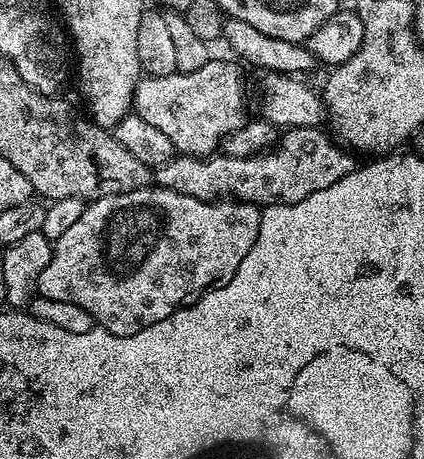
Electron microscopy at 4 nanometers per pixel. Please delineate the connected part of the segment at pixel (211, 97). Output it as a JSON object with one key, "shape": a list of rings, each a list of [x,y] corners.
{"shape":[[[210,60],[195,72],[168,74],[154,78],[142,77],[141,81],[137,83],[136,92],[133,93],[133,110],[143,120],[147,120],[147,124],[160,128],[170,138],[174,151],[194,154],[197,158],[206,157],[220,147],[221,141],[228,134],[233,134],[247,121],[245,82],[241,79],[240,68],[236,66],[238,63],[233,62]]]}

